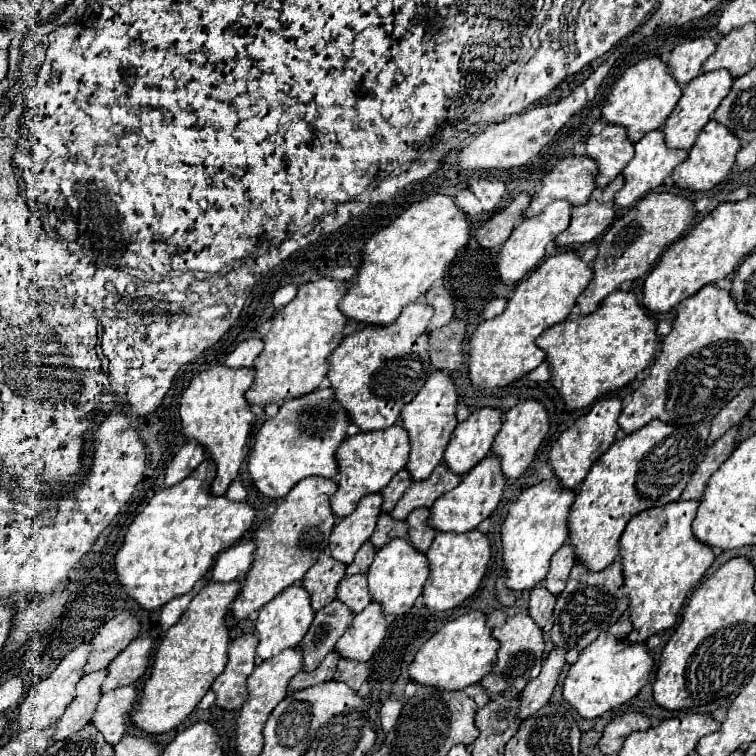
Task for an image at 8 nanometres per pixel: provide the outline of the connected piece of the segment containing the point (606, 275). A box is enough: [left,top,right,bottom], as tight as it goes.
[578,191,696,313]

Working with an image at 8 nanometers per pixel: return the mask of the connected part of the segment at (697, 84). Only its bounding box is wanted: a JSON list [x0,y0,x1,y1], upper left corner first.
[662,69,734,151]

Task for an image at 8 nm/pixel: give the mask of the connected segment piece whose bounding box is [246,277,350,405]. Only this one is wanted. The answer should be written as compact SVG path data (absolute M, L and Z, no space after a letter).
M322 277L316 283L304 283L298 289L298 295L272 319L272 329L264 335L264 349L258 355L258 359L254 361L256 367L256 379L252 383L252 387L246 391L246 399L252 405L258 403L278 403L278 401L286 401L292 397L300 397L304 393L314 391L322 379L328 373L328 357L330 353L340 345L340 341L344 339L344 327L346 327L346 317L344 313L340 313L338 301L344 297L344 293L348 293L348 281L336 281L336 279L328 279Z

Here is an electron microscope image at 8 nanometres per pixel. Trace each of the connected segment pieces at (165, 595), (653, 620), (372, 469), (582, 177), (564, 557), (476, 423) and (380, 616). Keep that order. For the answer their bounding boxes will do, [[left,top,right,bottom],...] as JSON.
[[116,459,256,609],[620,501,716,641],[330,425,408,517],[524,155,596,217],[544,543,576,595],[444,407,502,473],[336,601,388,661]]

